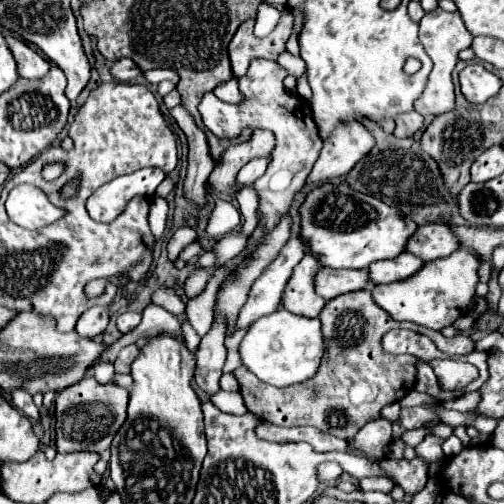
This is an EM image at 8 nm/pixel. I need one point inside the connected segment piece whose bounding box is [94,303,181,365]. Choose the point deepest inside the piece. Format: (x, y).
(155, 319)

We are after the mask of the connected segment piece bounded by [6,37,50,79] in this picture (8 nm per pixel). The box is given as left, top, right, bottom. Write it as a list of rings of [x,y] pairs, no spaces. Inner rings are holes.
[[[8,37],[8,49],[12,51],[16,65],[18,65],[18,77],[22,79],[40,79],[48,73],[50,63],[38,55],[34,49],[30,49],[24,41],[16,37]]]

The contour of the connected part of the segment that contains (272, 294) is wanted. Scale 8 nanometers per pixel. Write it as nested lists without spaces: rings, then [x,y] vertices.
[[[294,235],[284,245],[282,253],[278,253],[278,257],[262,271],[262,277],[258,277],[258,281],[254,281],[254,285],[250,287],[250,297],[238,313],[236,329],[246,329],[258,317],[270,315],[278,309],[286,281],[290,279],[294,265],[298,265],[304,253],[306,245],[300,241],[298,235]]]

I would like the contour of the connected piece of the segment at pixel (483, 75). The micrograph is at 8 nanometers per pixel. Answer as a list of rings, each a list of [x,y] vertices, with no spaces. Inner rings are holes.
[[[470,63],[460,73],[460,85],[468,101],[484,103],[500,91],[500,77],[484,69],[480,63]]]

